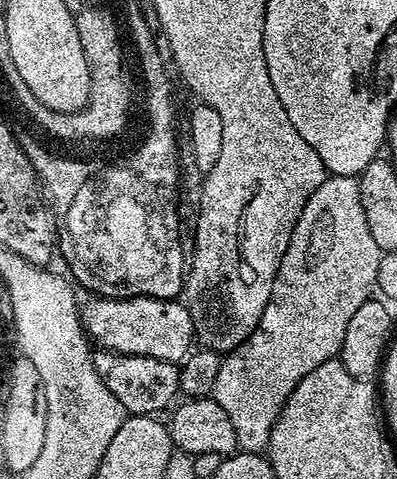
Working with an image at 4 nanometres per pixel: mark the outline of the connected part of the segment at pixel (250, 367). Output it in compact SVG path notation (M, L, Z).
M329 174L324 183L310 193L294 225L294 233L274 277L270 301L254 333L220 360L214 397L218 405L222 405L226 417L230 417L230 425L234 425L236 446L241 452L263 452L270 441L272 427L298 381L326 360L339 356L350 317L354 317L354 312L370 298L376 287L381 254L378 241L374 241L370 233L370 225L366 225L359 178Z

